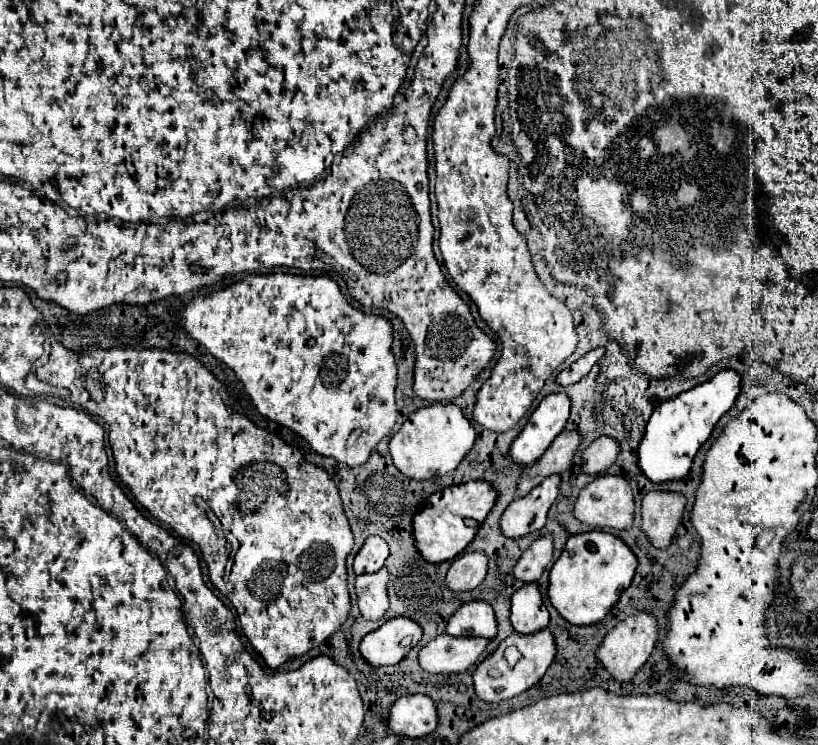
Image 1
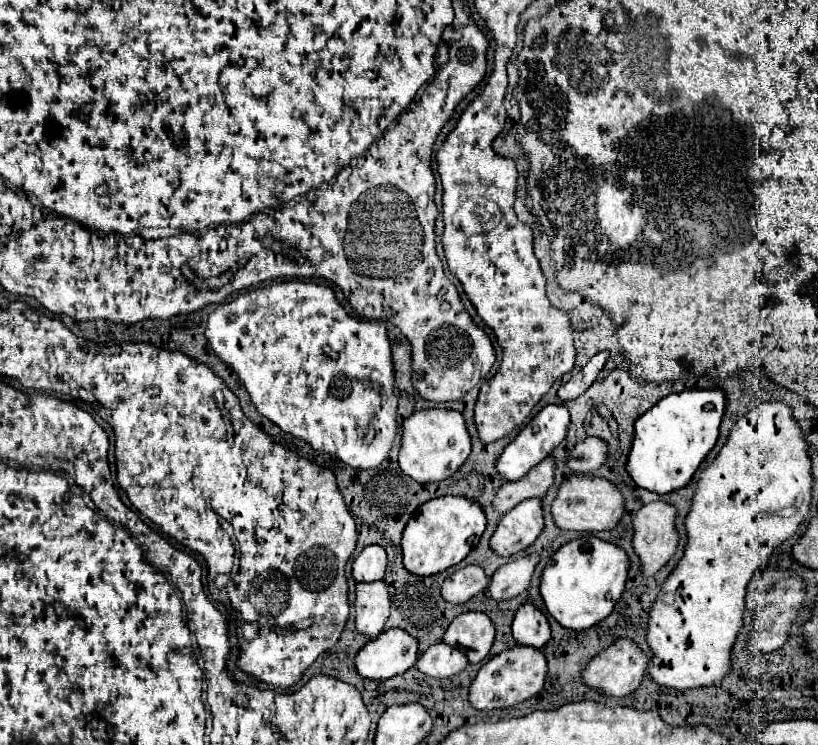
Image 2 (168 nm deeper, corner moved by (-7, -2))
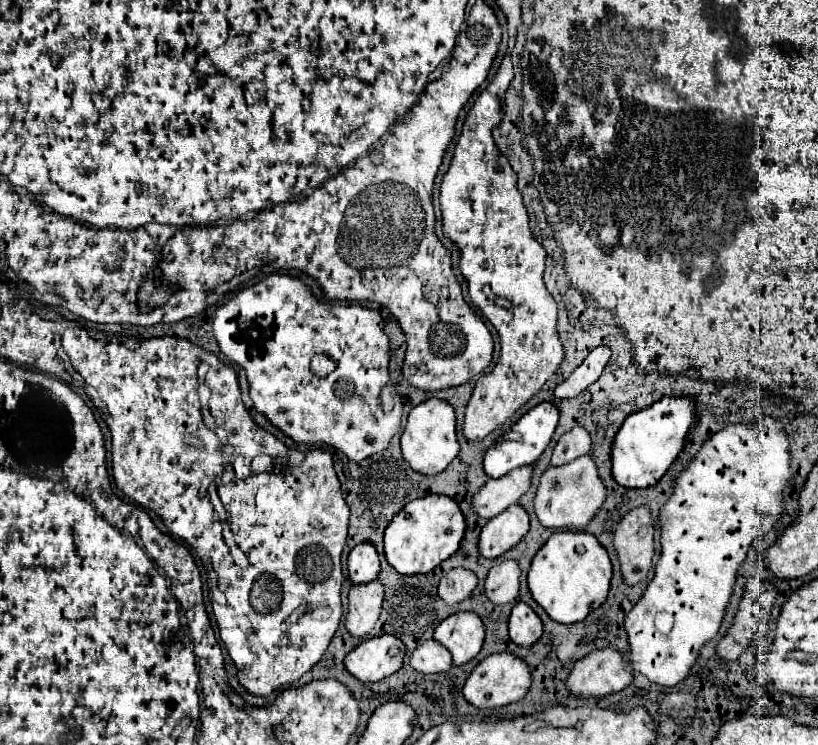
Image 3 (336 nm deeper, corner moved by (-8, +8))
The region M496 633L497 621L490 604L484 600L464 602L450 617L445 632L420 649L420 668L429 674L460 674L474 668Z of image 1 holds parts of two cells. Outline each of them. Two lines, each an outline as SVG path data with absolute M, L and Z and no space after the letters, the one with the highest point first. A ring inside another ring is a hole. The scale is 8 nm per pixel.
M484 600L464 602L450 617L445 633L451 637L483 637L491 640L497 633L493 607Z
M443 632L420 649L420 668L429 674L460 674L477 666L481 653L490 642L491 640L483 639L483 637L451 637Z

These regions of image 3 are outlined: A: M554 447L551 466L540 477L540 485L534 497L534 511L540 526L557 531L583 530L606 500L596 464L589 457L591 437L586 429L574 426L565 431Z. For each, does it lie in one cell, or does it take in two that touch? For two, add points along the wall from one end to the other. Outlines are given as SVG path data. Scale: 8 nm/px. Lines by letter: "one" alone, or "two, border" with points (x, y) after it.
A: two, border (588, 454), (577, 456), (563, 464), (551, 466)

